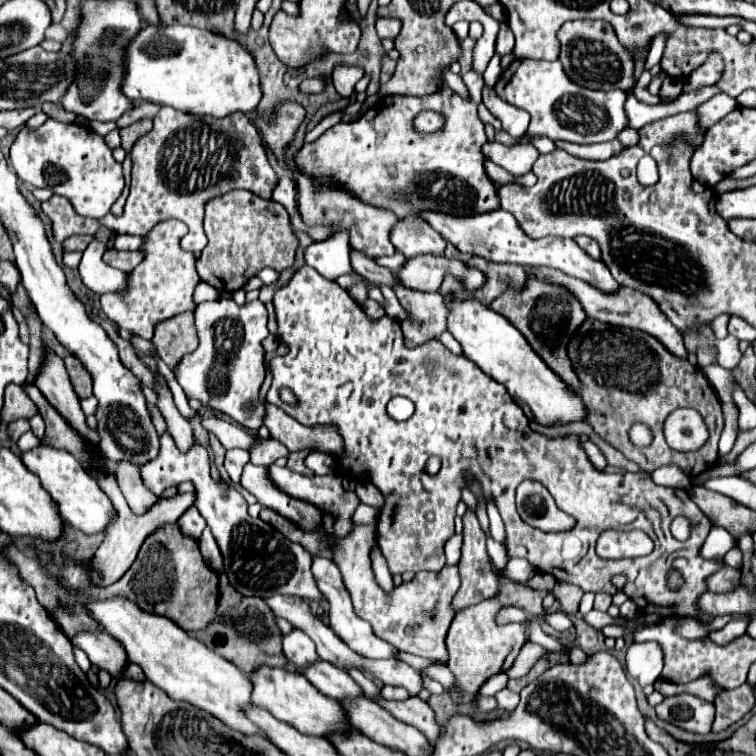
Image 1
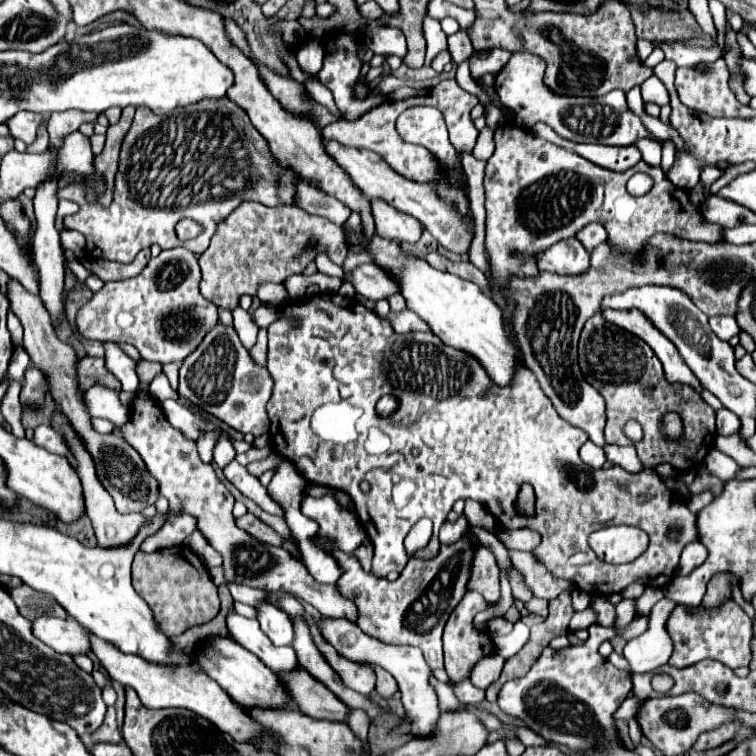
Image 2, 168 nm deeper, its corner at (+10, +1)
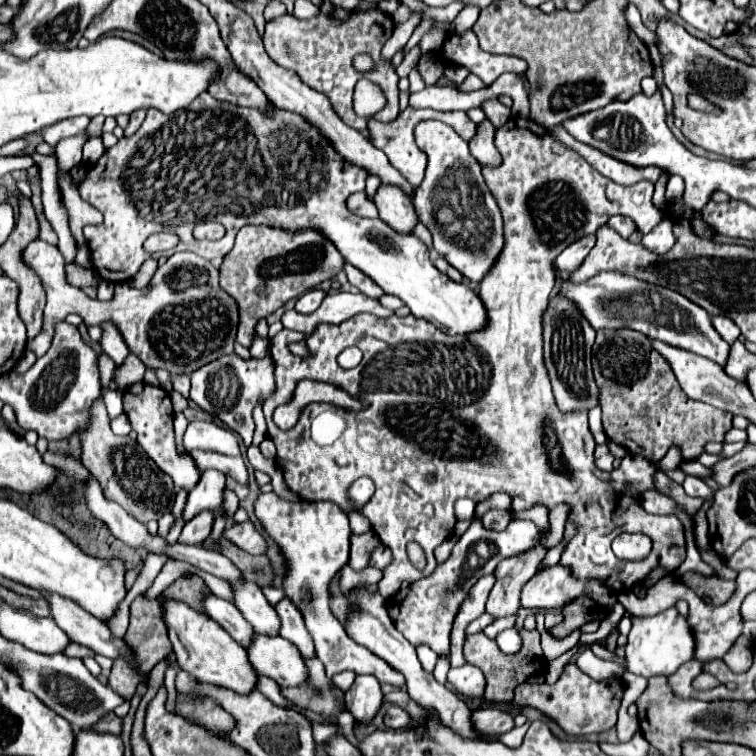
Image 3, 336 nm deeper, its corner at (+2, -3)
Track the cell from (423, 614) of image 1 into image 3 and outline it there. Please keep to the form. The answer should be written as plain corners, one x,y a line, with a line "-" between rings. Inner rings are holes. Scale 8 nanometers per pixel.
560,510
550,512
550,524
552,524
552,530
548,534
542,534
532,522
524,522
524,520
510,522
504,532
492,532
482,526
478,516
474,516
470,528
456,542
452,556
444,564
440,564
428,578
420,578
418,582
410,584
406,590
406,596
392,600
390,618
396,630
400,630
402,636
412,646
418,646
424,642
440,656
448,654
452,622
454,622
454,616
458,614
462,600
468,596
470,586
476,584
476,580
482,578
482,574
494,572
498,562
502,562
504,558
524,552
536,544
544,544
546,548
556,546
564,536
564,524
566,524
566,520
562,520
560,516

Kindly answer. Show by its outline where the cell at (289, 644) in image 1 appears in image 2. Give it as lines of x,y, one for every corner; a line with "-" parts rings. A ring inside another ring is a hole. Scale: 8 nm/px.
274,604
258,606
258,622
274,646
292,646
292,620

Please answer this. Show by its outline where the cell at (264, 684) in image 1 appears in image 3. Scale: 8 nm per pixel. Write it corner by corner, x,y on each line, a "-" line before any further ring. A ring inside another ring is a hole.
162,598
164,624
168,628
168,638
172,642
172,652
182,670
190,672
200,682
226,686
238,694
248,694
256,688
256,672
248,662
246,650
212,618
202,612
192,610
188,604
172,598

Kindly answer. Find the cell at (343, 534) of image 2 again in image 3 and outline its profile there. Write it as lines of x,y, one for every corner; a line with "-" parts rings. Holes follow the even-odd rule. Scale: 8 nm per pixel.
274,492
260,494
254,504
254,514
264,526
266,534
278,544
280,554
286,564
284,574
284,596
288,596
300,614
304,614
304,624
314,638
316,656
326,666
326,676
340,674
344,670
354,670
356,674
374,674
380,682
388,682
396,688
404,686
404,676
392,666
388,666
382,658
372,654
366,646
354,642
338,618
332,614
328,598
330,598
330,582
340,572
340,568
348,562
350,552
350,526
348,516
332,502
288,502
278,498

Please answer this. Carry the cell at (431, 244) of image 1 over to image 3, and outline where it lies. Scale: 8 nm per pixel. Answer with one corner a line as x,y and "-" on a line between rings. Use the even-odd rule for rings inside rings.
380,184
374,196
374,204
380,212
380,218
402,234
410,234
418,224
412,200
398,186

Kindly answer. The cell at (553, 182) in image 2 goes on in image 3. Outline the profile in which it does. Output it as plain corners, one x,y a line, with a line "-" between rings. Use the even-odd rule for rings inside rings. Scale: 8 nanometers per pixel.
510,116
504,126
496,128
494,146
502,156
502,164
496,168
482,166
482,174
502,210
506,244
494,268
480,282
478,296
484,302
488,314
488,326
484,330
472,332
468,336
450,336
412,314
406,318
390,316
386,320
372,314
358,314
356,318
350,318
338,326
320,324
312,334
300,334
284,328
270,340
276,390
272,398
264,402
264,414
270,440
278,450
276,462
282,468
284,482
288,490
300,496
300,500
328,500
344,508
344,514
352,512
352,502
348,498
348,488
352,482
362,476
368,476
374,482
376,492
360,512
370,520
372,530
378,534
382,544
392,550
394,556
392,564
384,568
384,578
378,582
380,594
386,600
400,590
404,580
416,582
426,574
432,574
436,568
434,548
442,544
454,530
454,502
458,498
482,502
494,492
508,492
514,498
512,512
528,510
534,504
544,504
548,508
554,508
560,502
570,504
570,520
578,522
578,534
566,546
560,564
574,566
574,574
578,574
578,578
602,578
614,592
624,592
634,588
634,584
644,582
650,570
656,566
674,570
686,560
686,538
682,522
674,516
648,514
640,504
642,492
654,488
654,462
648,462
640,456
630,456
630,472
598,470
592,454
594,438
588,428
588,412
580,410
576,414
564,414
558,410
542,356
542,314
556,284
556,274
552,268
556,256
576,238
594,234
614,214
630,216
636,222
638,232
648,234
664,218
664,212
652,206
654,184
648,180
632,186
616,184
614,180
594,170
580,154
556,142
546,128
524,116
-
298,340
308,344
312,350
310,358
294,356
288,350
288,342
-
348,346
356,346
364,354
362,362
352,370
344,370
336,362
336,356
-
300,378
330,382
346,390
352,398
362,402
362,410
348,412
334,408
332,404
308,404
298,424
292,430
282,432
272,422
272,414
276,406
286,404
292,398
-
326,410
336,412
346,422
346,428
334,444
318,446
310,436
310,424
-
460,418
468,422
460,422
-
386,464
392,468
386,468
-
430,474
434,480
428,480
-
614,528
616,534
612,534
-
620,532
646,534
652,540
650,554
642,558
642,562
624,562
616,558
610,544
616,536
620,536
-
410,540
418,542
426,552
428,564
422,572
416,570
406,556
406,544

